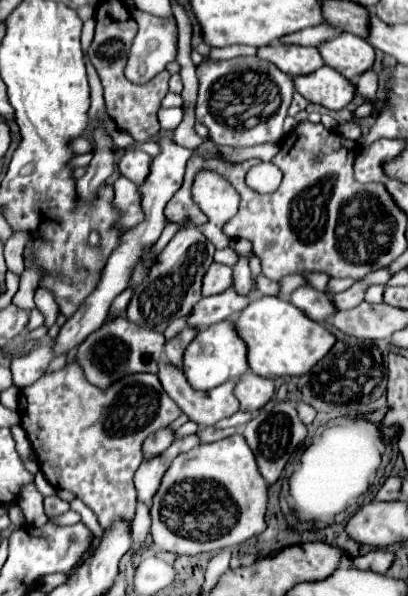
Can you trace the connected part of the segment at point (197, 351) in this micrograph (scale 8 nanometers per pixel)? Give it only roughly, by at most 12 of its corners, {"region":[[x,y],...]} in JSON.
{"region":[[232,320],[202,328],[182,370],[196,390],[238,380],[246,348]]}

